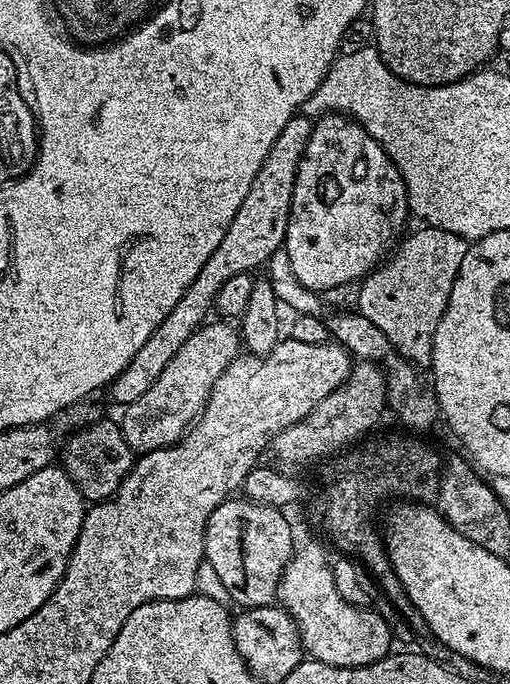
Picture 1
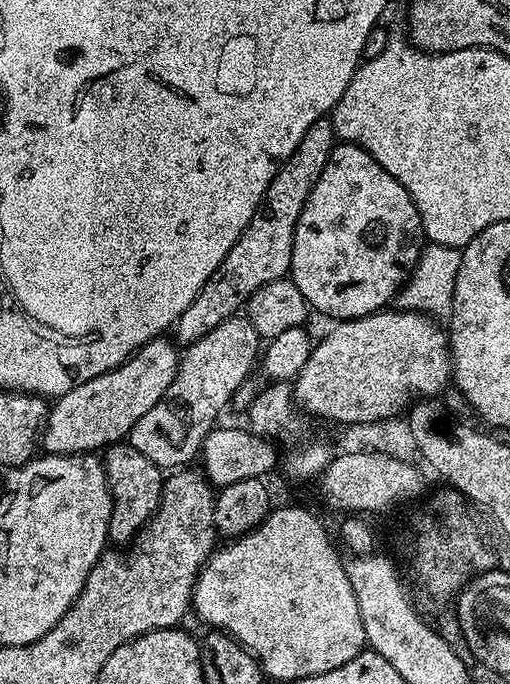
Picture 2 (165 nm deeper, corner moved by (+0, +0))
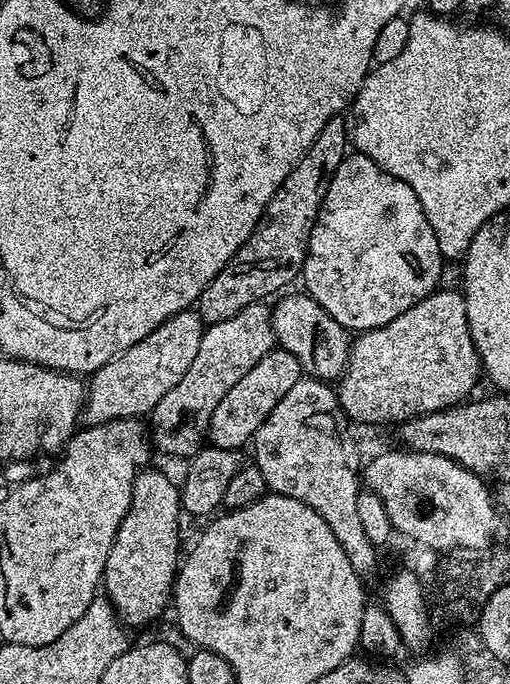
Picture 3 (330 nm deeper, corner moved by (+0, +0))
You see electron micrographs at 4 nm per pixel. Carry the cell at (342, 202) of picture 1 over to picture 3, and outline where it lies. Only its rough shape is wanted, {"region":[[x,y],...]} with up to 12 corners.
{"region":[[345,155],[310,230],[307,295],[356,334],[437,291],[402,178]]}

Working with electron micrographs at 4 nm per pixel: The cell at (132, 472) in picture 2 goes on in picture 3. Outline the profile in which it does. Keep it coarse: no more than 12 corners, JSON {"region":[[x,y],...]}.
{"region":[[137,471],[102,581],[129,629],[169,607],[177,481]]}

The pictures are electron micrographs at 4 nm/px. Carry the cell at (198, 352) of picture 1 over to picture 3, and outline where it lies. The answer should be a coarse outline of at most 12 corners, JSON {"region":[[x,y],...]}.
{"region":[[264,302],[207,325],[150,414],[151,447],[195,456],[214,406],[275,344]]}

